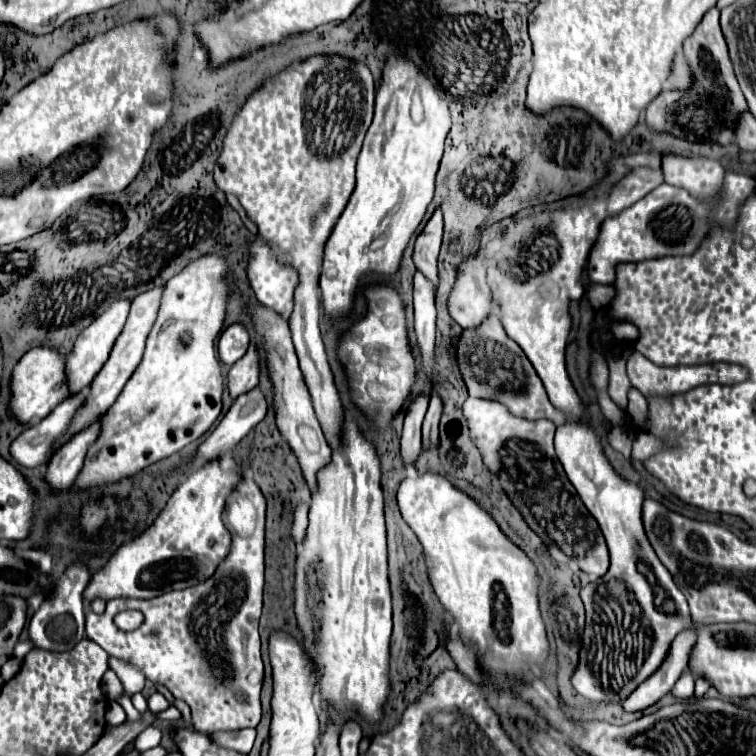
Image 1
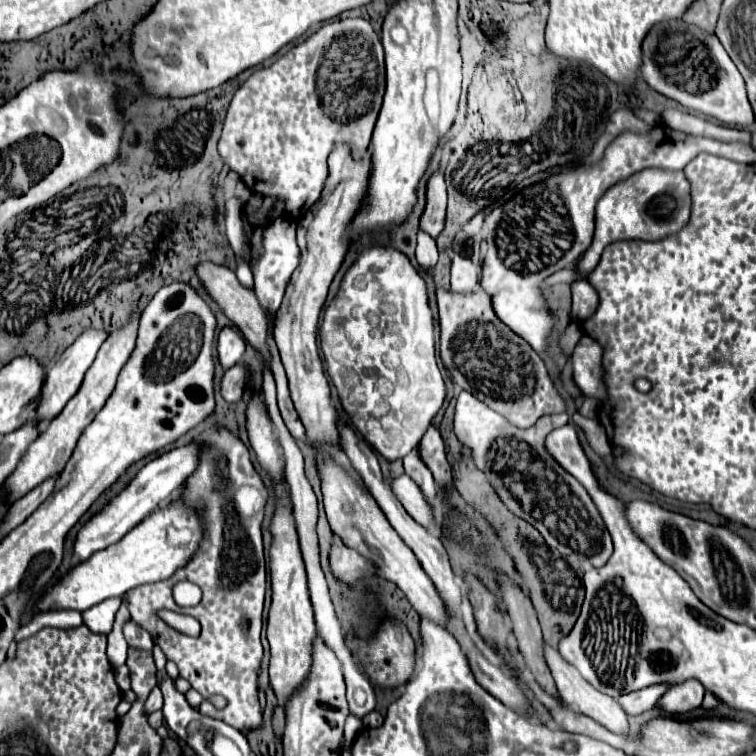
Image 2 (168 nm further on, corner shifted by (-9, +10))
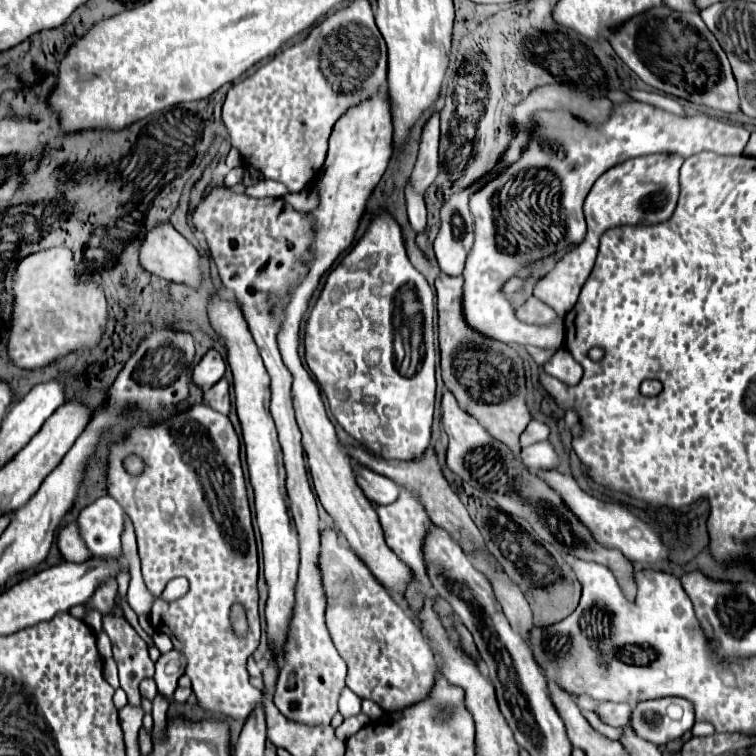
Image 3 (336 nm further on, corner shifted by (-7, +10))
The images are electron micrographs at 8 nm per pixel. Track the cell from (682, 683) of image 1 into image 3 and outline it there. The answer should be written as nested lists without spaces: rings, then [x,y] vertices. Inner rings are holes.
[[[657,698],[639,702],[631,710],[629,724],[639,738],[653,742],[655,746],[663,746],[671,740],[681,738],[685,732],[691,730],[693,706],[683,698]],[[673,712],[679,712],[673,716]]]

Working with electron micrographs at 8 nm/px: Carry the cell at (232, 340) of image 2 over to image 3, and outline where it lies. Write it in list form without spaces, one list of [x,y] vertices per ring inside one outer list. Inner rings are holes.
[[[211,348],[197,366],[193,366],[193,374],[191,374],[191,382],[199,388],[211,388],[213,384],[217,384],[225,374],[225,360],[221,358],[221,354]]]

